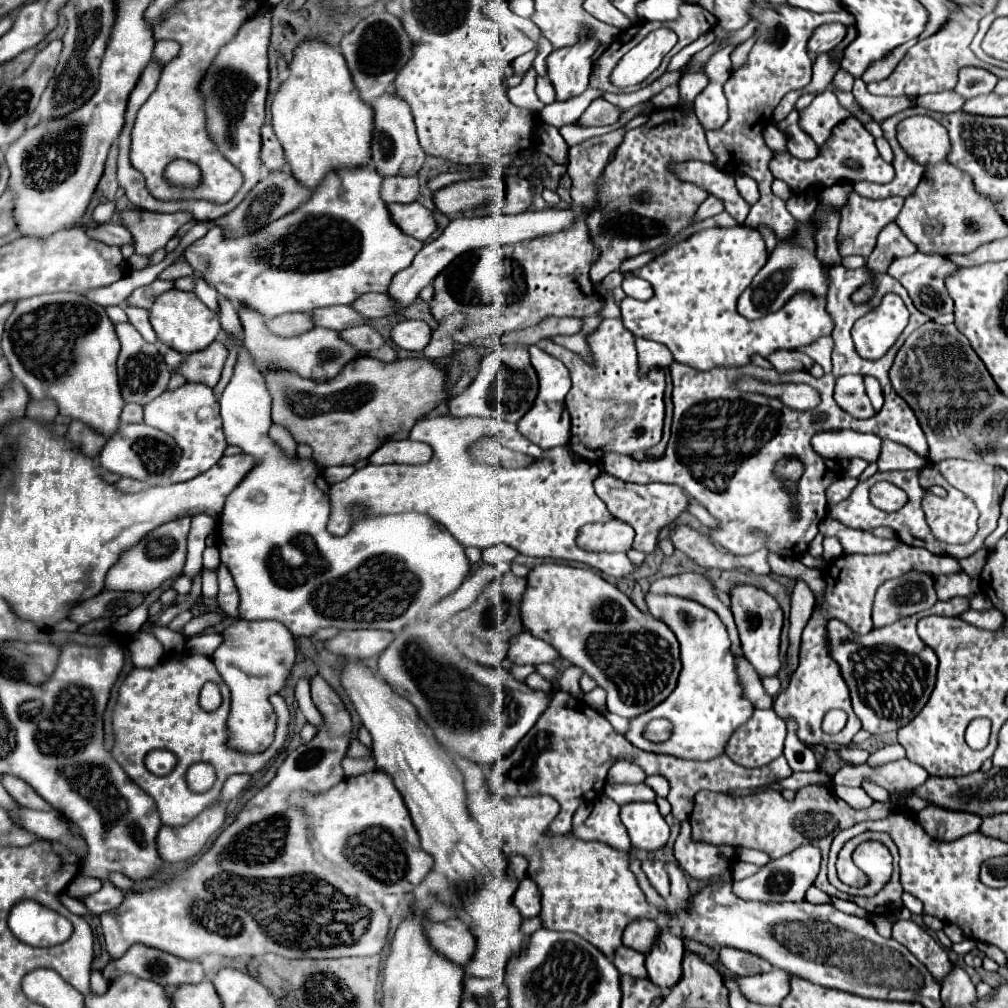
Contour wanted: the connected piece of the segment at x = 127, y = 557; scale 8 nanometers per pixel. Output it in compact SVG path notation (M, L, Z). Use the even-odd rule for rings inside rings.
M182 517L182 519L174 519L170 523L164 523L162 527L156 527L154 531L150 531L134 547L124 551L120 555L118 563L106 575L106 589L152 593L166 579L178 577L182 573L182 567L186 561L186 537L190 531L190 519L192 517Z

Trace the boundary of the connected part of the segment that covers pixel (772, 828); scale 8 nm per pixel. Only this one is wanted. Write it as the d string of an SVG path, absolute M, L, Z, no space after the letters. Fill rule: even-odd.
M806 787L800 789L794 801L786 801L778 791L766 789L760 793L754 793L750 797L730 797L726 793L714 793L714 791L700 791L694 797L694 811L692 811L692 837L712 843L712 845L740 845L758 849L770 855L770 859L780 859L788 851L794 851L800 845L816 845L822 851L820 874L814 885L822 889L830 896L845 898L843 893L835 889L828 891L830 887L827 878L826 863L832 839L842 831L848 829L860 821L868 819L882 819L888 817L894 811L890 803L874 803L868 809L852 809L848 803L838 799L828 789L818 787Z

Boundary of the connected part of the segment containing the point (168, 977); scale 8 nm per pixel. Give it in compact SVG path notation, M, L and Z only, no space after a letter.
M134 943L120 961L110 961L104 967L104 977L108 983L122 973L132 973L156 981L164 987L200 983L204 979L202 965L198 961L184 961L176 955L150 949L142 943Z

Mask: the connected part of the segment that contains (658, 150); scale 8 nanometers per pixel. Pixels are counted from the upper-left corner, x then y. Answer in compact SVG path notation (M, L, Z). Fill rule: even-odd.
M678 107L660 109L650 115L646 125L626 133L624 143L616 149L614 161L600 179L600 209L590 213L586 219L586 225L592 231L592 241L602 251L600 259L592 265L590 271L590 279L594 283L616 271L622 261L670 243L684 227L694 221L694 213L708 197L708 193L694 183L678 181L670 171L670 165L692 159L710 165L716 161L706 143L706 131L694 111L686 113ZM642 191L646 191L646 197L636 201L634 197Z

